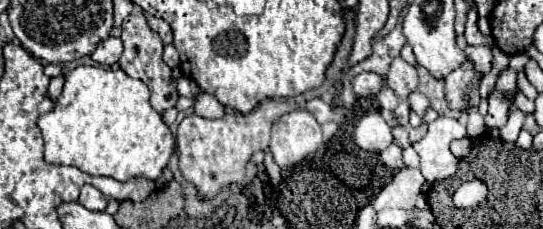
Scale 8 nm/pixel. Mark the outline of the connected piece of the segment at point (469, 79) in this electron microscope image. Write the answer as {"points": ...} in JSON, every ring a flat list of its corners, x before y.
{"points":[[469,58,457,70,445,76,445,100,453,112,467,114,471,108,479,106,481,78,483,74,475,70]]}

